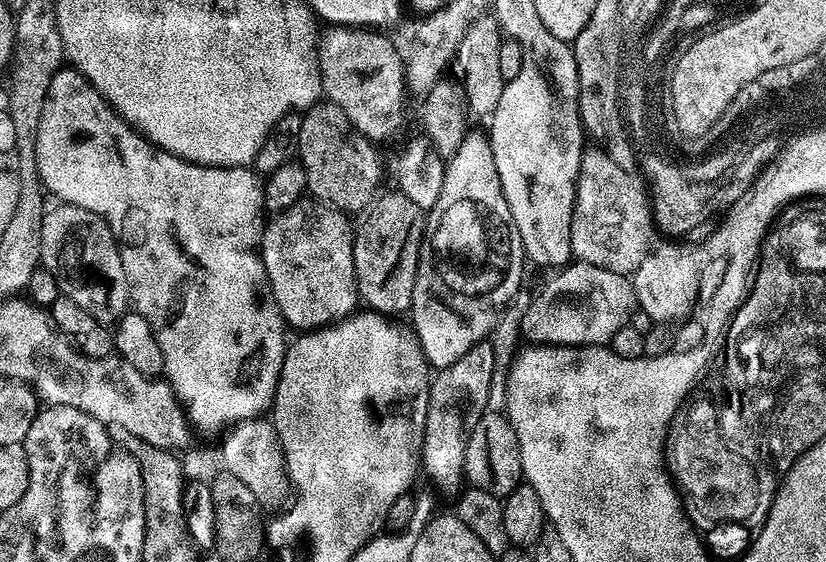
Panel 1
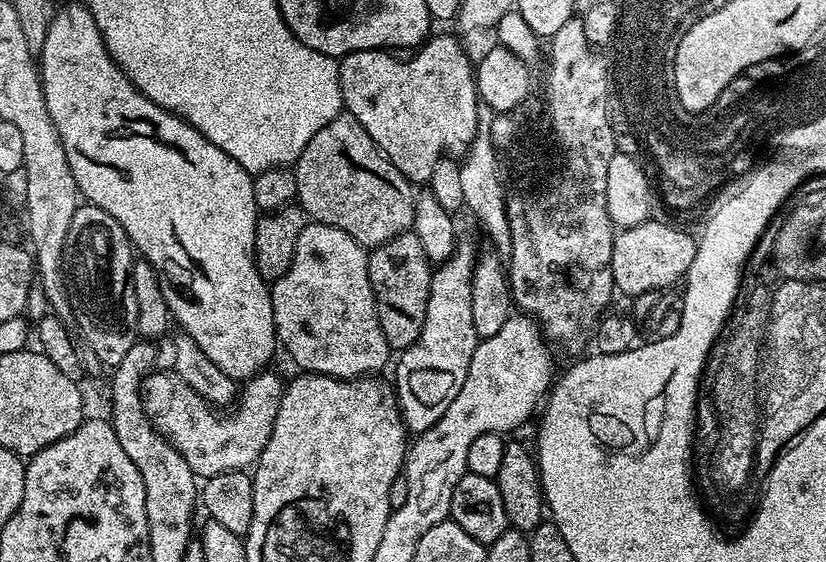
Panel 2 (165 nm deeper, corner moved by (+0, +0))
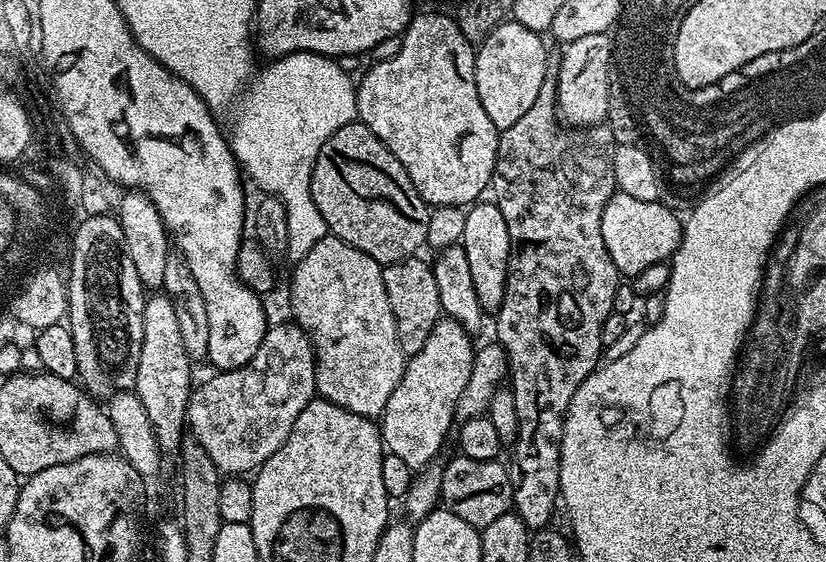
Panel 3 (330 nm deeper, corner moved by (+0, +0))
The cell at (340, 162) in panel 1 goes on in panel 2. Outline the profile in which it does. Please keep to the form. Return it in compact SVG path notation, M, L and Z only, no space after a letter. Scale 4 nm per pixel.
M347 114L335 116L310 142L306 142L306 150L297 158L294 165L296 174L296 200L303 208L305 217L317 224L329 224L338 230L346 230L350 238L354 238L365 249L371 250L385 244L390 238L409 231L414 222L414 206L417 193L414 185L385 158L379 146L362 130L360 123Z

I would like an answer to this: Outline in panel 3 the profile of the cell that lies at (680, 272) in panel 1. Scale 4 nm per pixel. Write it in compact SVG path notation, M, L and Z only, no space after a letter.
M617 190L602 210L602 242L606 242L616 271L624 278L637 276L646 266L665 263L676 253L681 235L681 217L660 200L639 200Z

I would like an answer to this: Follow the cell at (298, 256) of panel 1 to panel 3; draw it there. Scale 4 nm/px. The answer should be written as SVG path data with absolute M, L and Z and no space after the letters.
M329 234L314 242L293 268L296 269L292 272L291 319L308 334L316 349L317 393L331 404L359 416L383 417L386 402L390 402L390 394L394 394L406 363L404 351L398 346L390 298L386 298L386 286L382 282L383 267L370 254L362 254L362 250Z

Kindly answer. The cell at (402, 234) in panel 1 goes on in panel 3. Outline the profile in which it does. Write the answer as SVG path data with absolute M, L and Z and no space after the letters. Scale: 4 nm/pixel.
M419 255L407 256L393 264L383 265L382 282L386 286L386 298L390 298L390 310L396 323L398 346L405 357L418 354L422 346L426 346L426 338L430 338L430 330L434 330L436 321L441 319L440 299L438 298L438 282L434 282L432 265Z

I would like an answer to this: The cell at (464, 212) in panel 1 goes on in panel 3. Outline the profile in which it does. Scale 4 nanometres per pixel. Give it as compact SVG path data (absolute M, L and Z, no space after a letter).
M447 318L437 320L434 330L430 330L430 338L426 338L426 346L422 346L418 354L407 357L402 378L398 386L394 386L394 394L390 394L390 402L386 402L386 410L378 424L380 435L384 437L384 447L391 455L402 458L402 462L413 470L429 467L439 454L448 431L449 436L453 431L452 420L456 416L458 398L462 398L470 382L470 370L476 357L472 340L473 337L458 322Z

